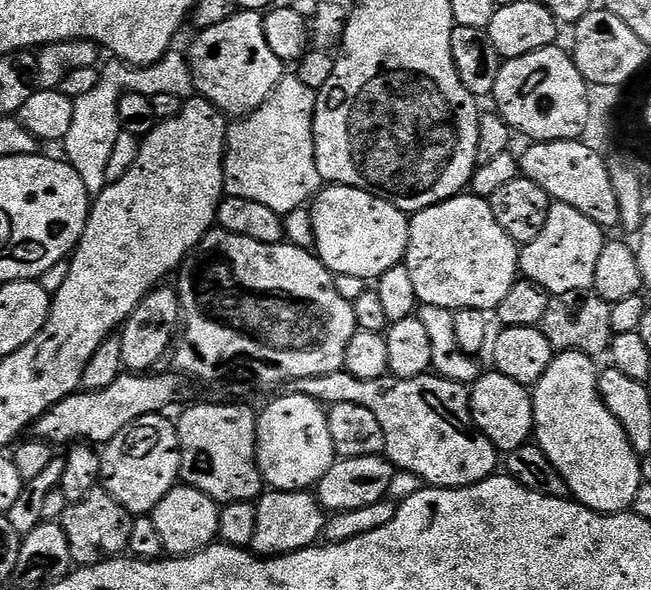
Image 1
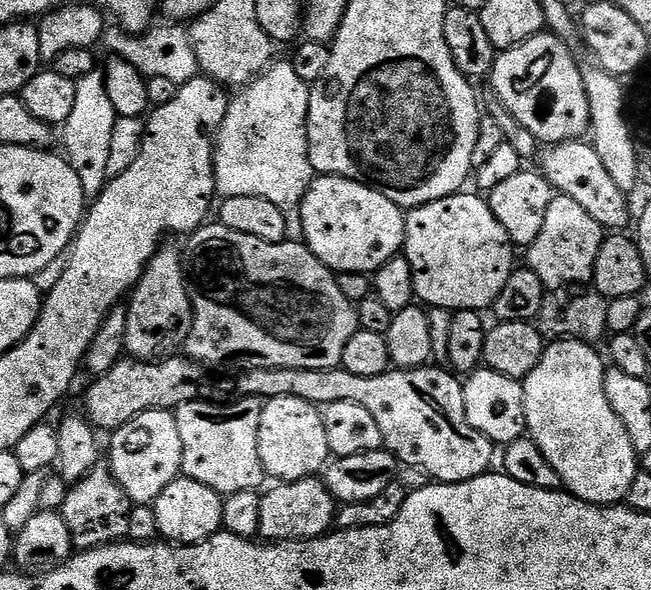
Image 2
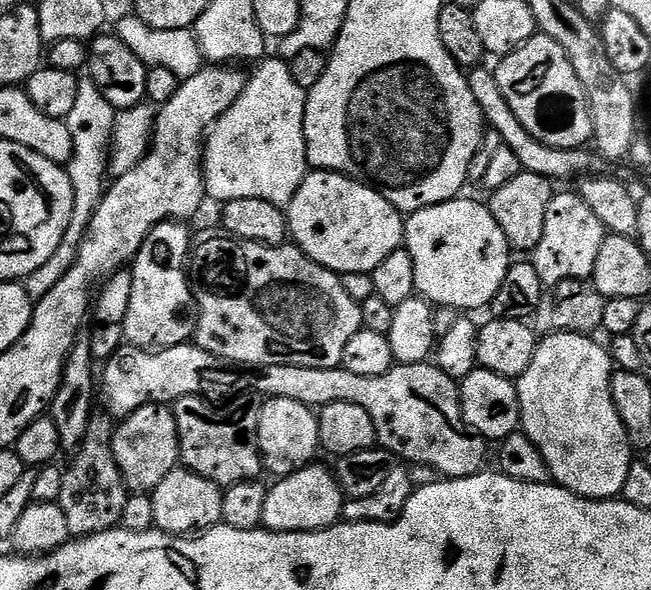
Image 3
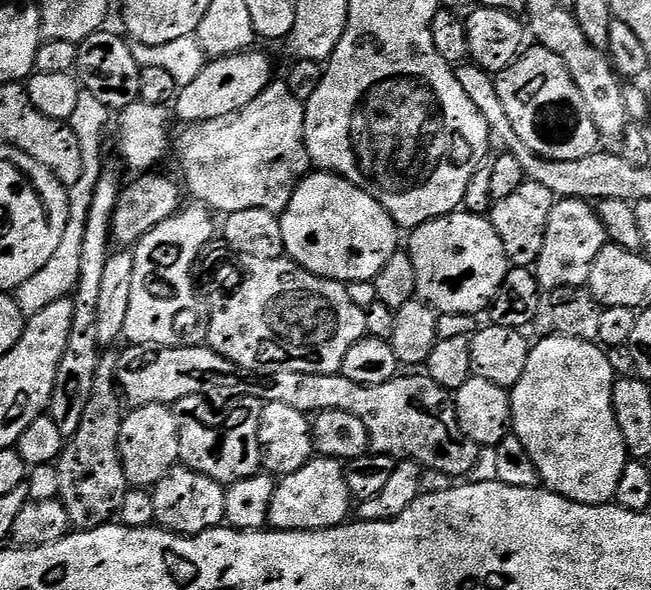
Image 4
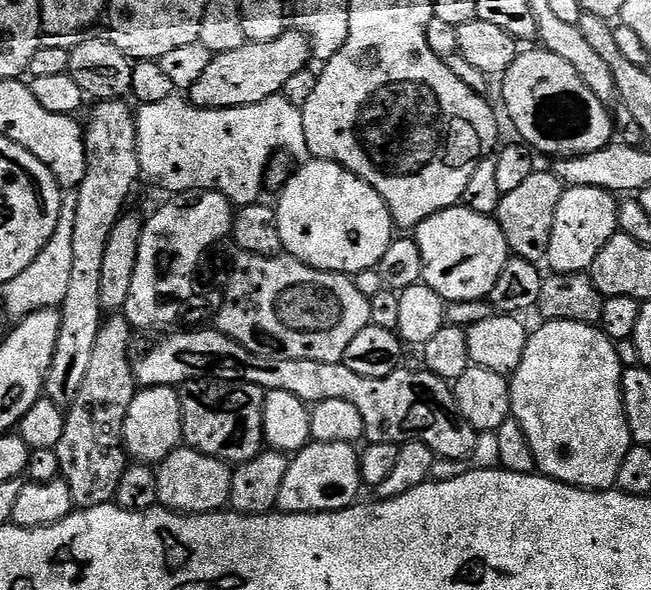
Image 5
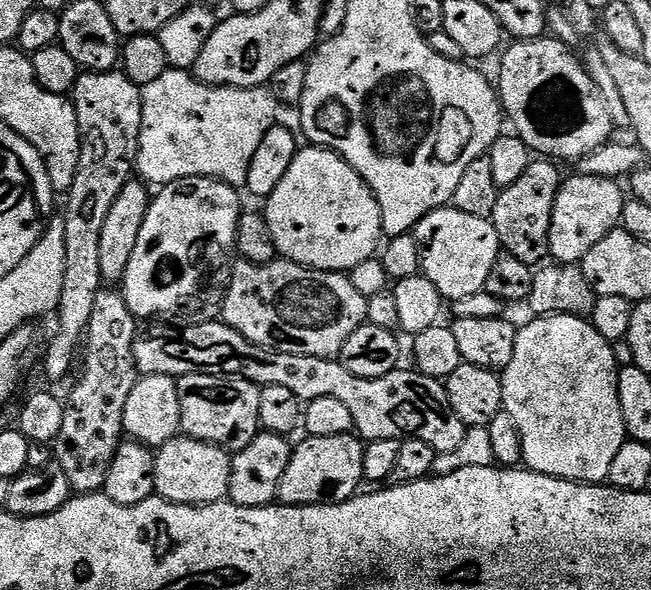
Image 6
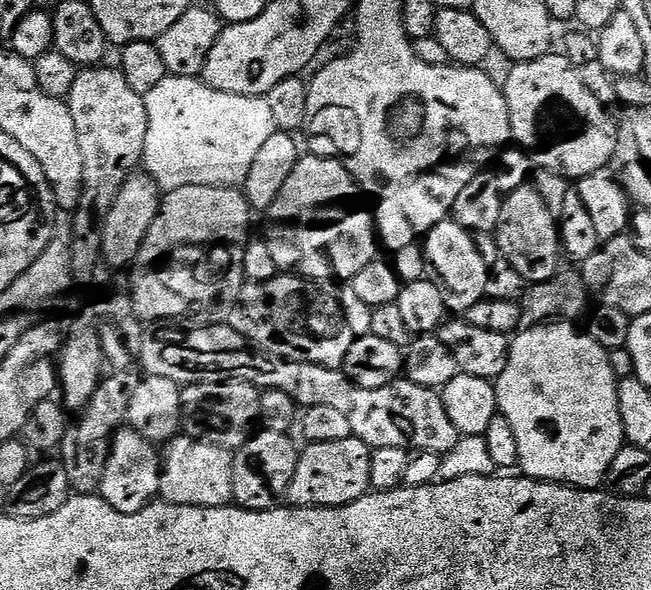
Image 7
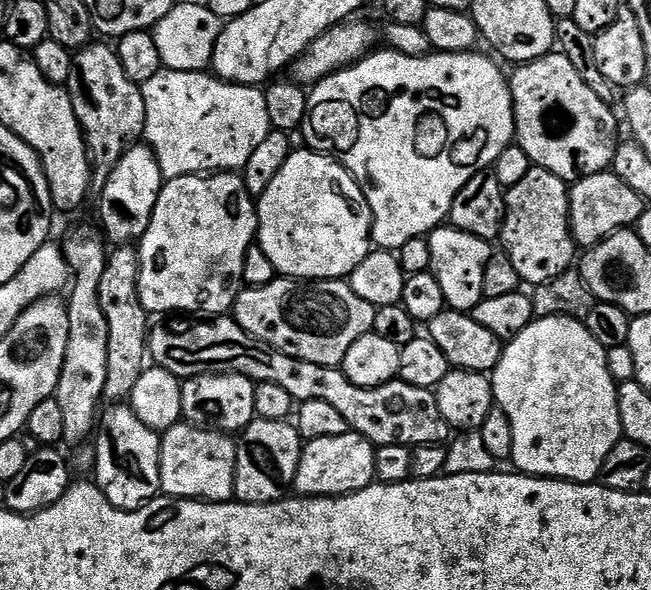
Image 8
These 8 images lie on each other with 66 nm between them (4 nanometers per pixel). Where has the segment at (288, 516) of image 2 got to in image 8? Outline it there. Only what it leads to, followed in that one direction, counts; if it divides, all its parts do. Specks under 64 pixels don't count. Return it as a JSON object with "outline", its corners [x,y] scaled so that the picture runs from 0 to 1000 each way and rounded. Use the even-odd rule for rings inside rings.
{"outline":[[[536,731],[519,742],[488,742],[465,754],[458,783],[458,803],[452,822],[462,842],[536,841],[558,827],[567,827],[578,814],[578,761],[556,736]]]}

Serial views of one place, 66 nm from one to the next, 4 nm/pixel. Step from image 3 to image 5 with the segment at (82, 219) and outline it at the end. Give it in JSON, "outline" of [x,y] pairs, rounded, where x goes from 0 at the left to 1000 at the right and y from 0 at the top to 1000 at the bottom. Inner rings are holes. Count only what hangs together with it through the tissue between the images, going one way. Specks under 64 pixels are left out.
{"outline":[[[104,322],[94,334],[89,381],[77,410],[65,422],[58,437],[52,441],[20,475],[5,483],[8,531],[25,542],[49,532],[60,524],[91,520],[100,508],[103,480],[108,478],[111,420],[109,405],[114,403],[115,358],[120,356],[120,332],[114,322]]]}

